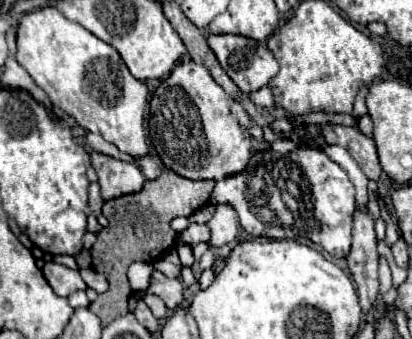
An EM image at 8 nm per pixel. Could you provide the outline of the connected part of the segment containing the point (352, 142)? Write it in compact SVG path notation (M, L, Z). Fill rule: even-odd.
M331 123L325 125L321 133L329 145L345 147L369 179L373 181L379 179L381 165L379 165L377 149L371 137L363 135L357 127L343 127L343 125L331 125Z

